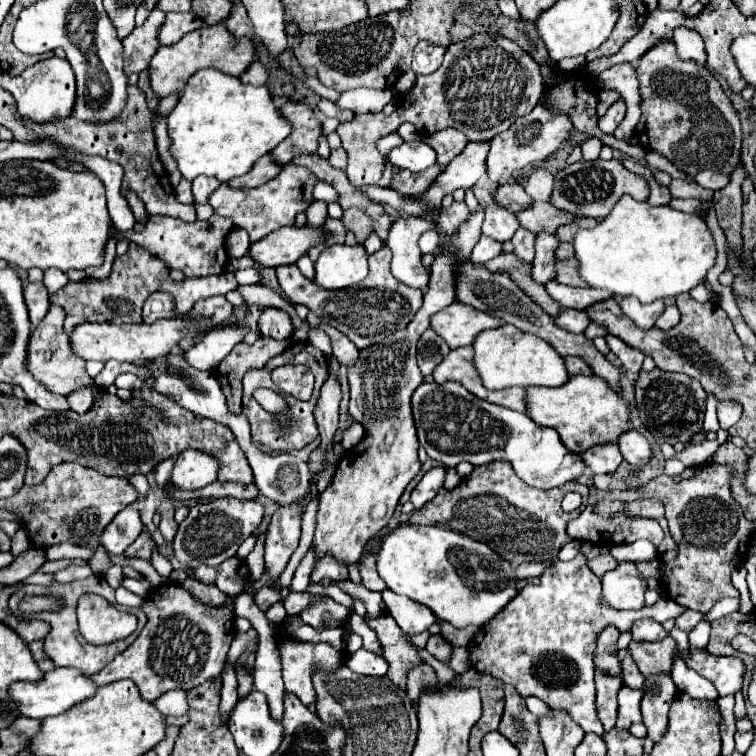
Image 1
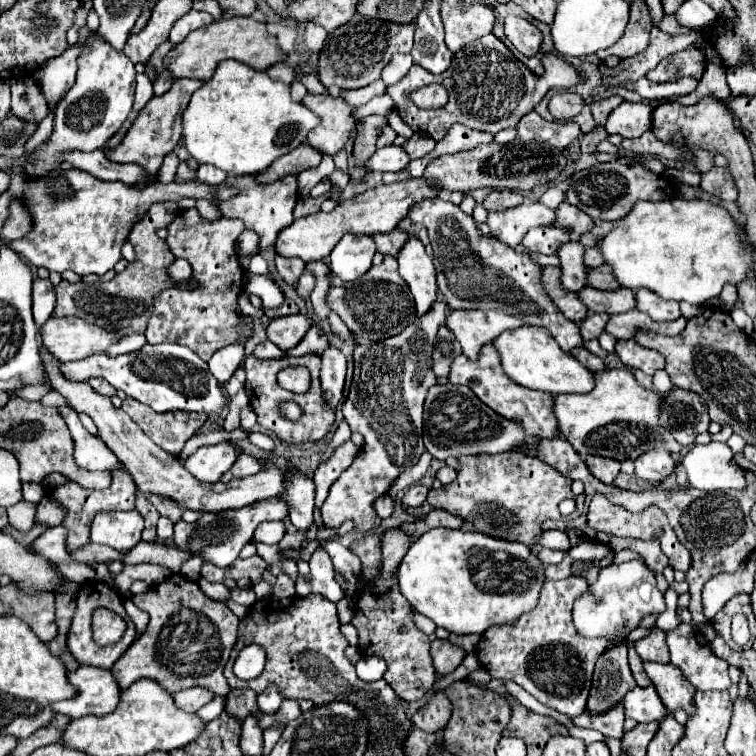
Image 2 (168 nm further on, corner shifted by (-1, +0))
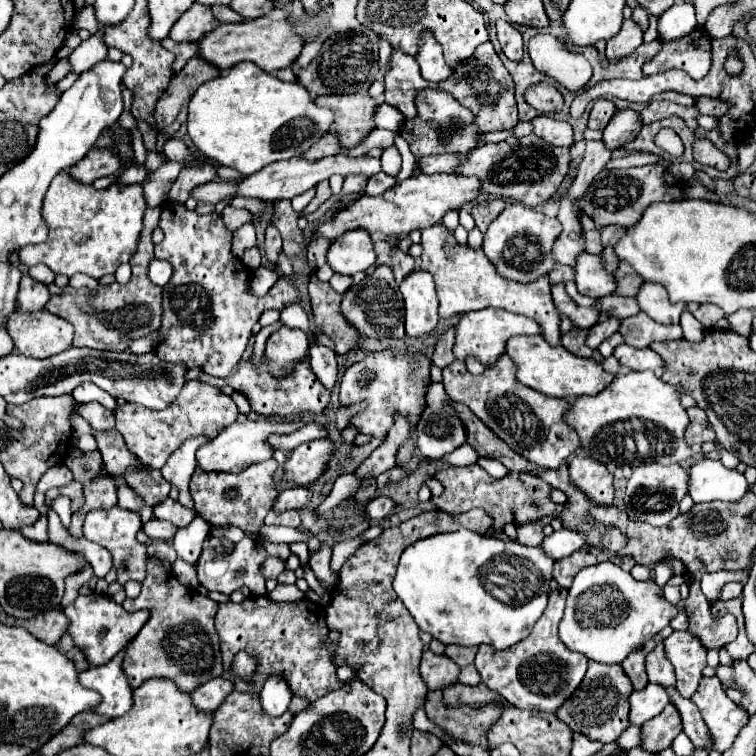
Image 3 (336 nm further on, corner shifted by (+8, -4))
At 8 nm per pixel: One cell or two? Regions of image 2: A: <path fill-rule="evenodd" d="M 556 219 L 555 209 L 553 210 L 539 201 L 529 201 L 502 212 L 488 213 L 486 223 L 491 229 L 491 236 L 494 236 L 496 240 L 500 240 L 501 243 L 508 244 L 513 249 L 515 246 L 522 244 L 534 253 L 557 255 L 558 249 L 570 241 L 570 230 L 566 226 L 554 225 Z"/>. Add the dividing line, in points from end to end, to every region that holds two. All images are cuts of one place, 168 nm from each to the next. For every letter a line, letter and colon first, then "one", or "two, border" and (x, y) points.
A: two, border (553, 225), (532, 227), (524, 235), (520, 241), (521, 243)

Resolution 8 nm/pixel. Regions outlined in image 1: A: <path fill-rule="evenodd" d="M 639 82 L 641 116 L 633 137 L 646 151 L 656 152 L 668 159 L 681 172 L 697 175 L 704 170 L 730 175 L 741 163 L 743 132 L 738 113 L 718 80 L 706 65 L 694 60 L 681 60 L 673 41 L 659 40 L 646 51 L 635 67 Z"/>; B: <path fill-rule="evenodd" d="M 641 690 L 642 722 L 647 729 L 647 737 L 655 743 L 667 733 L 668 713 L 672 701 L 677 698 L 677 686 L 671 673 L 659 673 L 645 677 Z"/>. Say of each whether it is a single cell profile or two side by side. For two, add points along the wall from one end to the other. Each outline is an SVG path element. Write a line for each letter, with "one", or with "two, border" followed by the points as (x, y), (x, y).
A: one
B: one

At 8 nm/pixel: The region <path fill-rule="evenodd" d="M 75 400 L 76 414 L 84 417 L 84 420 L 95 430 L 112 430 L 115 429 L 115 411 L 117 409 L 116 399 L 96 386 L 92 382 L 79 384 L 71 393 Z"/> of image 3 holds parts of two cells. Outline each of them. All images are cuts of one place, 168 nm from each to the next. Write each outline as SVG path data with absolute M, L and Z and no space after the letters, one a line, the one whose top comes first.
M86 382L84 384L79 384L71 393L75 402L88 403L97 402L102 404L108 410L115 412L117 409L116 399L96 386L92 382Z
M75 402L76 414L84 417L84 420L95 430L115 429L115 412L108 410L97 402Z

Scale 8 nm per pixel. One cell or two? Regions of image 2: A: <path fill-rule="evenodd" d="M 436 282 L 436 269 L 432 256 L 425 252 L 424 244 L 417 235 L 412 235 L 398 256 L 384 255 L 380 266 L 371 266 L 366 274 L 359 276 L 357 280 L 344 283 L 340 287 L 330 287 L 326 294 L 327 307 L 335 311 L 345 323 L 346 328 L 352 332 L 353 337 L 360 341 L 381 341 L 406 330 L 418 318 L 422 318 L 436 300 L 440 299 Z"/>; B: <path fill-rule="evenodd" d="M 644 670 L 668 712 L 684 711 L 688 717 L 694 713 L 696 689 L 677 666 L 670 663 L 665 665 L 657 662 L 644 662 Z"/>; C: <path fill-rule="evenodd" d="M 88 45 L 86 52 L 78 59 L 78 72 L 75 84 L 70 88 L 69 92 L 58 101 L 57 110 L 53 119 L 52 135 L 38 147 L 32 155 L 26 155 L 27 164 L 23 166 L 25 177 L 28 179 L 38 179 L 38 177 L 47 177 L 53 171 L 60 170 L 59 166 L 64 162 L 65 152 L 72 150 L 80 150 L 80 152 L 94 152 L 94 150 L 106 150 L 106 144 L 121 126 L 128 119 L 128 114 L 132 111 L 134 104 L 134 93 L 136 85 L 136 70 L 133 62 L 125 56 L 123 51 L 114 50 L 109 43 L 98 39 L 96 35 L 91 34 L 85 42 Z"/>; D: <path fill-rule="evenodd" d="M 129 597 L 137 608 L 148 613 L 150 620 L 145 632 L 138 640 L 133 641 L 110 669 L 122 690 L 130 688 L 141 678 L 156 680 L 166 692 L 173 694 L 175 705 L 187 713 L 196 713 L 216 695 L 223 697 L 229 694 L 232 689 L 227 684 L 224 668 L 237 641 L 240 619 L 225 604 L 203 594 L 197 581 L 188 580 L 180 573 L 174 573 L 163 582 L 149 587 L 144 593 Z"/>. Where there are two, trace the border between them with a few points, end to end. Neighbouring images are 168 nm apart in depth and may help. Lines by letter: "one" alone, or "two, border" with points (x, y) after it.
A: two, border (396, 257), (398, 274), (412, 295), (415, 313), (418, 317)
B: one
C: one
D: two, border (173, 694), (181, 689), (200, 685), (207, 687), (215, 695)

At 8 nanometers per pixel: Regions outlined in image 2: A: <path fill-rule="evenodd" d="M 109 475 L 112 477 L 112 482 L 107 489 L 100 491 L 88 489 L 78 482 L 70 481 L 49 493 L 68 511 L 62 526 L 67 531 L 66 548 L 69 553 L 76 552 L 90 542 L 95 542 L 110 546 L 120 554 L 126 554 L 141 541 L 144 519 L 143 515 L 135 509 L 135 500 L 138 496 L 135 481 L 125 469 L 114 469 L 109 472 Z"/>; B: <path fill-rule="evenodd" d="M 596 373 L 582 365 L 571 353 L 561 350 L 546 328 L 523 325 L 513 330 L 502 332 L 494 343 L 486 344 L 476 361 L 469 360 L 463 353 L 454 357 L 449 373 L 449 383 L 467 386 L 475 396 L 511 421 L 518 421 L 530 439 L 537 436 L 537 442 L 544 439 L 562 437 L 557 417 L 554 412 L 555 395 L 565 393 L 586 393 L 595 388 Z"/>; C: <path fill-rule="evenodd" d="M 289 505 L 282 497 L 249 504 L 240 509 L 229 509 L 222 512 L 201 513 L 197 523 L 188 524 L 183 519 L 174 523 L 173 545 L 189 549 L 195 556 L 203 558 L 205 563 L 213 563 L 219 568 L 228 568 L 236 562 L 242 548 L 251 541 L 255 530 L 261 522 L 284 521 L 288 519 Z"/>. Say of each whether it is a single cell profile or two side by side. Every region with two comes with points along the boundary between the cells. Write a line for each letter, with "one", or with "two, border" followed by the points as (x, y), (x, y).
A: two, border (134, 509), (100, 511), (90, 524), (90, 541)
B: two, border (494, 343), (500, 358), (501, 367), (511, 379), (522, 386), (550, 391), (554, 395)
C: one

